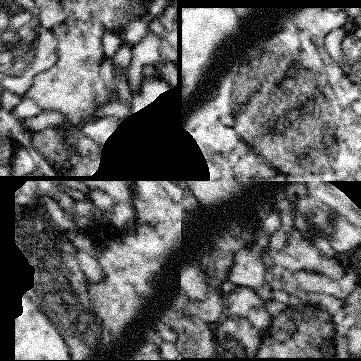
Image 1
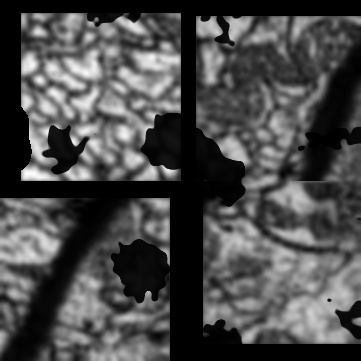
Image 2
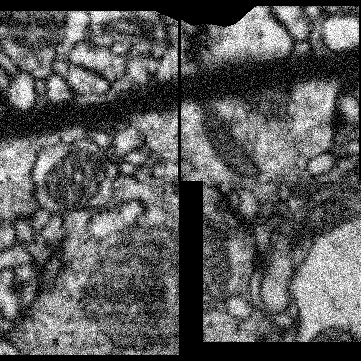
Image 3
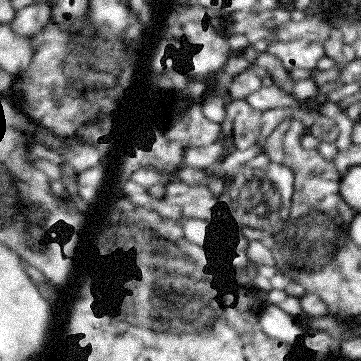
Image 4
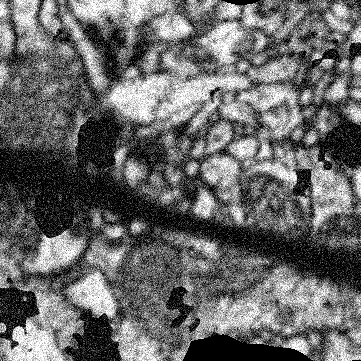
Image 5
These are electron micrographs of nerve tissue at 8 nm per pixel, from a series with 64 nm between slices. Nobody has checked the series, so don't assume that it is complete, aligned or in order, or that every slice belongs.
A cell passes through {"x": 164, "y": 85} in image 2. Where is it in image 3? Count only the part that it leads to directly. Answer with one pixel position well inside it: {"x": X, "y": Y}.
{"x": 85, "y": 82}

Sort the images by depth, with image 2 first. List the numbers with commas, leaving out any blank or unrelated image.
2, 5, 4, 3, 1

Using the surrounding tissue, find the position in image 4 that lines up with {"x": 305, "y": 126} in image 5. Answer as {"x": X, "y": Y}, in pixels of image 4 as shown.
{"x": 300, "y": 131}

